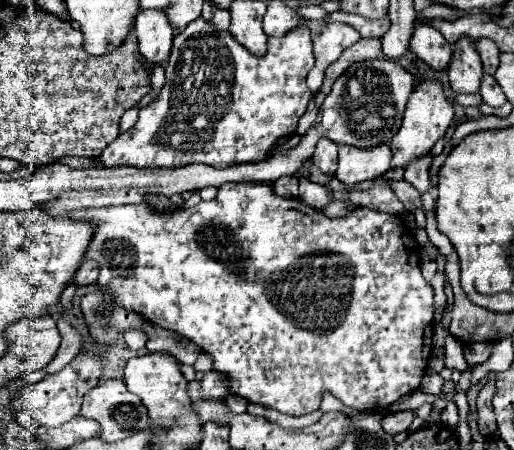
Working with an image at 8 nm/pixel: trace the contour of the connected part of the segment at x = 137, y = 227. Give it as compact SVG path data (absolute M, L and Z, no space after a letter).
M251 182L251 184L223 184L217 192L217 198L211 200L211 202L201 202L193 208L177 208L177 210L155 210L155 208L149 208L147 204L137 204L137 206L111 206L111 208L85 208L85 210L79 210L79 220L85 220L89 224L95 226L95 232L93 232L93 238L89 242L89 248L85 252L85 258L87 260L93 260L97 262L99 266L99 278L97 278L97 288L101 288L103 294L111 294L113 296L113 304L123 308L123 310L129 310L129 312L137 312L141 316L145 316L147 320L151 320L153 324L161 326L161 328L167 328L167 330L173 330L181 336L185 336L187 340L191 340L193 344L199 346L201 352L209 354L213 358L213 370L225 374L229 378L229 390L237 396L243 396L247 402L253 402L253 404L261 404L261 406L267 406L267 408L275 408L283 414L289 414L289 416L303 416L303 414L309 414L313 410L319 410L319 404L321 404L321 398L323 398L323 390L329 390L335 398L339 398L345 406L353 408L353 410L375 410L375 408L389 408L393 402L397 402L401 396L405 394L411 394L415 392L419 386L421 386L421 378L423 378L423 372L427 370L427 362L431 358L431 352L433 352L433 344L431 344L431 334L433 334L433 326L431 326L431 320L433 320L433 312L435 312L435 304L433 304L433 288L431 284L421 276L421 270L419 270L419 244L415 242L415 238L409 234L409 230L405 228L403 220L397 216L397 214L387 214L387 212L379 212L379 210L369 210L369 208L357 208L353 210L349 216L345 218L329 218L325 216L323 212L319 210L313 210L310 206L305 204L299 198L285 198L273 194L271 186L269 184L259 184L259 182Z

